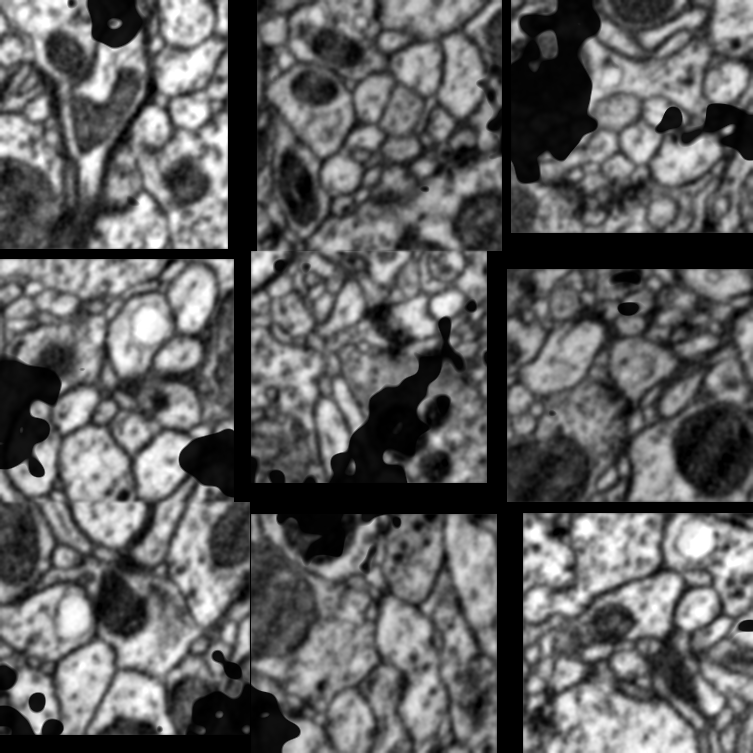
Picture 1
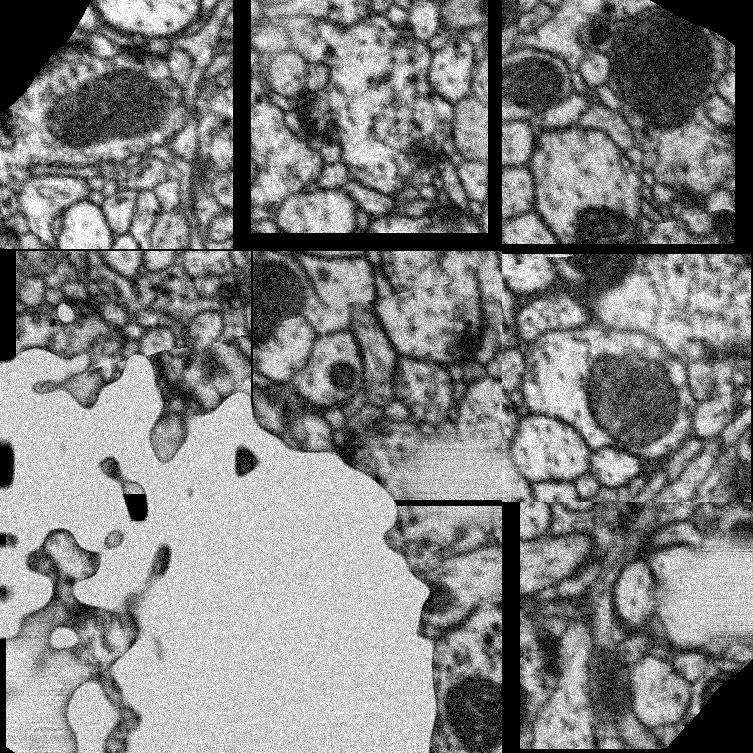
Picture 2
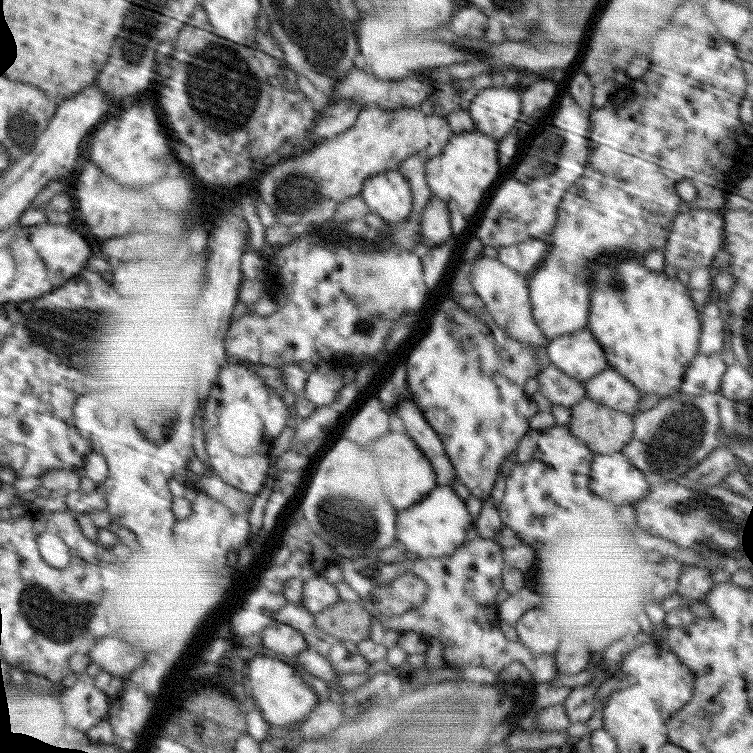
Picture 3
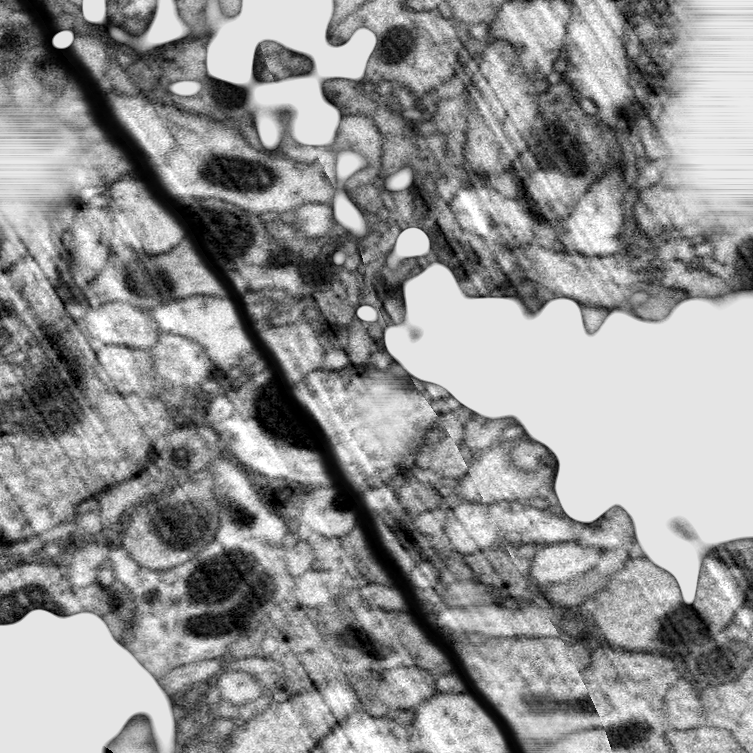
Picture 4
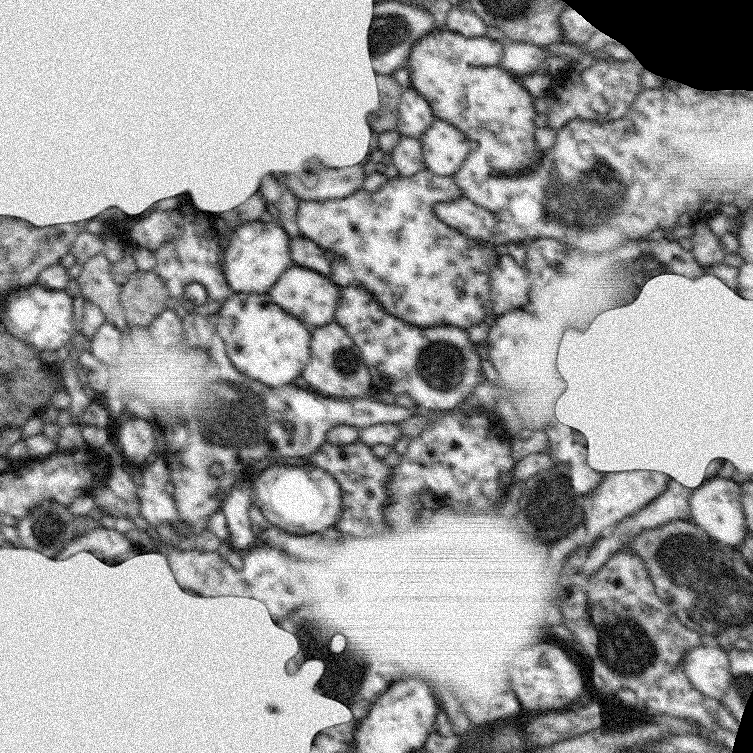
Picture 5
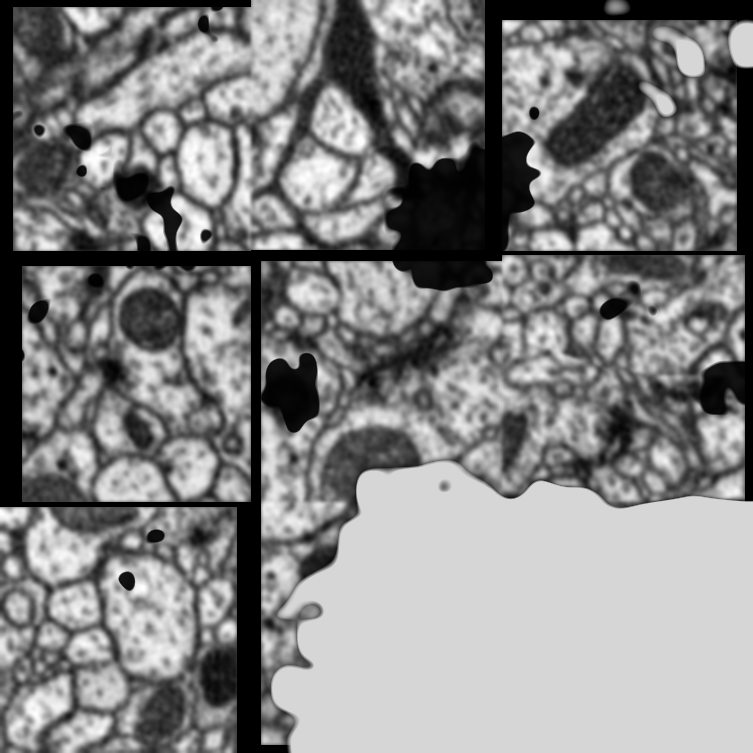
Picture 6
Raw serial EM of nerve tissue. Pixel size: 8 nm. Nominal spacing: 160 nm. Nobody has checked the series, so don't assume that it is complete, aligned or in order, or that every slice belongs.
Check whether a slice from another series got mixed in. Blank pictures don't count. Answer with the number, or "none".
4

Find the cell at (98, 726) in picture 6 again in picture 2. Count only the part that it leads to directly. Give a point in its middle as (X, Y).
(449, 71)

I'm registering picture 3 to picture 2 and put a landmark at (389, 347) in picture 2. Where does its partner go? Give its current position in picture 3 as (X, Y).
(400, 381)

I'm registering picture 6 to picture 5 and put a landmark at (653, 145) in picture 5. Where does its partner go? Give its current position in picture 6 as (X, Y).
(428, 426)

